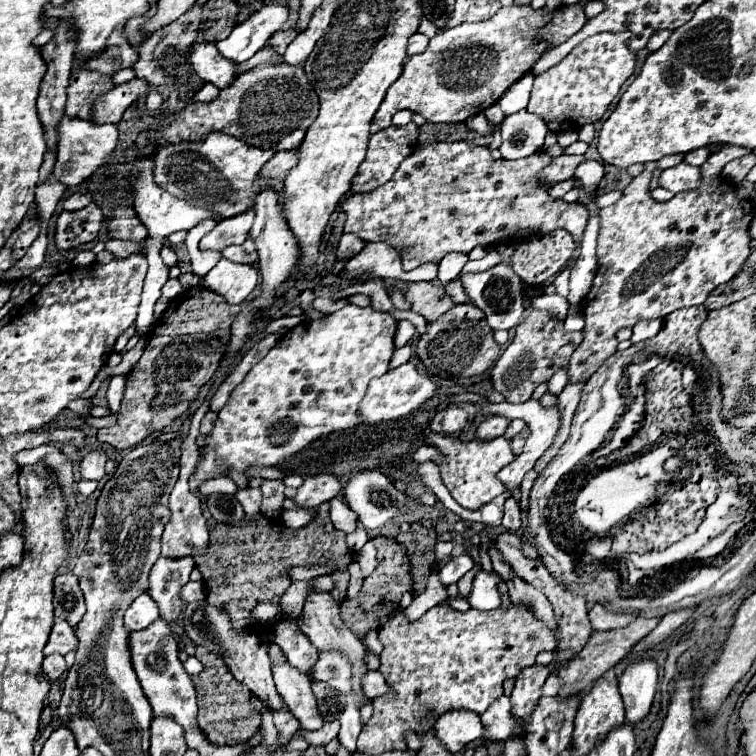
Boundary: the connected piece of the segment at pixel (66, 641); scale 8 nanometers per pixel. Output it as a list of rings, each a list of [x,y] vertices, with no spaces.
[[[55,619],[55,625],[51,629],[51,635],[49,635],[49,641],[45,645],[45,655],[51,655],[51,653],[59,653],[59,655],[67,655],[69,651],[75,651],[77,649],[77,635],[73,631],[73,627],[63,621],[63,619]]]

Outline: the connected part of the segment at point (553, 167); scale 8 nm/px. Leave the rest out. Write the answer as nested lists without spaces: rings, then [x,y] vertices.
[[[559,155],[551,161],[551,165],[547,165],[543,169],[543,173],[539,173],[539,179],[547,185],[555,185],[559,181],[565,181],[569,177],[573,177],[573,171],[577,169],[577,165],[581,165],[587,157],[585,155]]]

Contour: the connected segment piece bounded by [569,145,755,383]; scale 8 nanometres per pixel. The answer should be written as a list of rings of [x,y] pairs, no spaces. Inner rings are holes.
[[[723,147],[721,151],[713,153],[701,165],[701,179],[699,187],[681,191],[673,199],[659,203],[653,201],[649,195],[649,183],[656,170],[665,170],[683,161],[683,154],[665,156],[659,161],[644,163],[644,170],[627,185],[623,191],[623,199],[611,207],[599,211],[599,237],[597,237],[597,273],[593,279],[593,287],[587,297],[581,301],[585,327],[583,327],[583,341],[575,349],[569,359],[569,383],[583,383],[587,381],[599,365],[607,357],[611,357],[617,349],[615,333],[621,327],[633,327],[637,321],[643,319],[663,319],[671,311],[691,305],[703,305],[705,297],[721,283],[727,283],[749,257],[749,233],[747,227],[751,223],[755,205],[749,205],[749,199],[739,199],[735,193],[735,185],[721,177],[721,169],[731,159],[751,153],[751,149],[743,147]]]

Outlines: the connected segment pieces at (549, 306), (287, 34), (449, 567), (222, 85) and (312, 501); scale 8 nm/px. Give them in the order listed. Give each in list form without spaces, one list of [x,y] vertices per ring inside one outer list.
[[[553,295],[553,297],[535,297],[533,301],[533,307],[539,309],[539,311],[549,311],[553,317],[557,317],[559,321],[565,321],[567,317],[567,309],[569,309],[569,303],[565,297],[561,295]]]
[[[295,27],[283,29],[283,31],[275,33],[275,37],[271,37],[271,41],[269,41],[267,45],[271,45],[279,55],[283,55],[283,53],[285,53],[285,47],[287,47],[295,37],[297,37],[297,35],[295,35]]]
[[[459,555],[459,557],[453,557],[449,563],[445,563],[445,567],[439,569],[439,577],[441,577],[441,583],[445,587],[449,587],[451,583],[457,583],[471,567],[473,567],[473,559],[469,555]]]
[[[195,43],[191,51],[191,63],[195,73],[217,89],[227,89],[237,73],[237,63],[225,59],[213,43]]]
[[[315,475],[307,477],[305,483],[297,489],[297,497],[293,499],[299,507],[317,507],[325,501],[331,501],[341,493],[341,483],[331,475]]]

